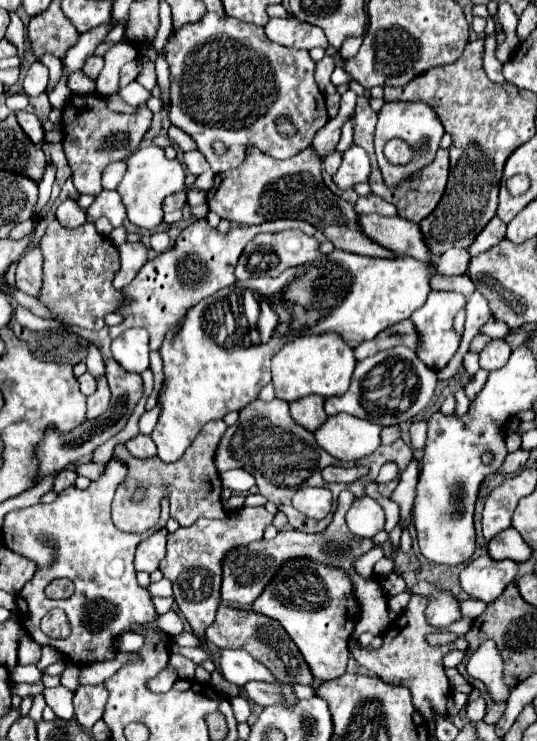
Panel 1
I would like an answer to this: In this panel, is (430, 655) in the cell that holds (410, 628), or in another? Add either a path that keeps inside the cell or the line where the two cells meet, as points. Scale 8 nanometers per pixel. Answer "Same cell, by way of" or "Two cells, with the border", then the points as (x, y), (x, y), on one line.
Same cell, by way of (417, 643)

